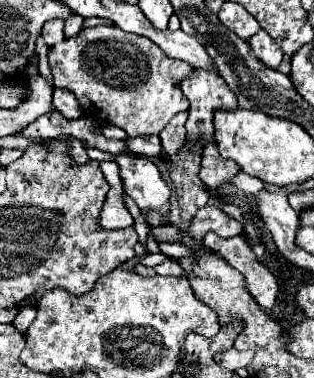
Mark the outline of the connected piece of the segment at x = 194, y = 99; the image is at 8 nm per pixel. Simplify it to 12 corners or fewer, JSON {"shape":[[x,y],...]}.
{"shape":[[209,69],[181,81],[189,99],[187,137],[213,141],[213,111],[237,109],[227,83]]}

